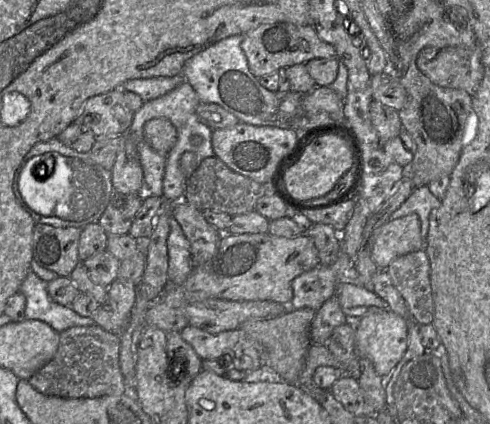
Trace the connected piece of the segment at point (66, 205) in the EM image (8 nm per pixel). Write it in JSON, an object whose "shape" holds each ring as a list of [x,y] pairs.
{"shape":[[[57,138],[37,143],[27,153],[18,172],[18,190],[36,224],[77,228],[97,223],[114,194],[111,171],[96,163],[90,153],[77,152]]]}

